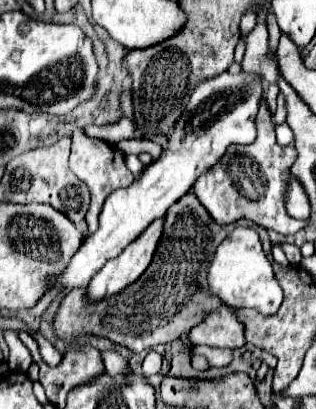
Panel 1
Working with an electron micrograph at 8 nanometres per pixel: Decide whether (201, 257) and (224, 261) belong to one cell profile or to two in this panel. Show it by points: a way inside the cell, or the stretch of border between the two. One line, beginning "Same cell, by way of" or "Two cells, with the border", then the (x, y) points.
Two cells, with the border (228, 307), (228, 304), (222, 303), (222, 300), (218, 299), (218, 296), (210, 295), (208, 275), (214, 253), (217, 251), (219, 244), (234, 229)

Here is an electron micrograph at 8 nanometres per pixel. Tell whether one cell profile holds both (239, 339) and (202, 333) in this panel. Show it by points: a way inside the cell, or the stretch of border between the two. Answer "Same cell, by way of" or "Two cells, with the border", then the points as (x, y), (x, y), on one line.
Same cell, by way of (220, 336)

